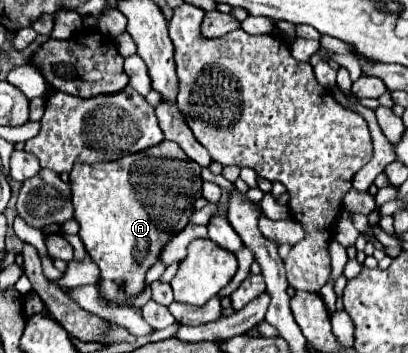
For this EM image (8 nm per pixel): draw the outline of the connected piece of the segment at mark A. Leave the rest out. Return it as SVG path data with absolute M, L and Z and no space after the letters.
M145 153L125 155L117 161L107 163L75 163L69 173L69 183L73 191L73 207L75 219L79 223L79 237L89 253L89 257L101 269L99 291L107 301L115 301L123 305L125 295L133 295L143 291L145 273L157 261L157 251L177 233L181 227L189 223L193 215L193 201L201 191L201 167L193 161L177 161L165 157L147 157Z

